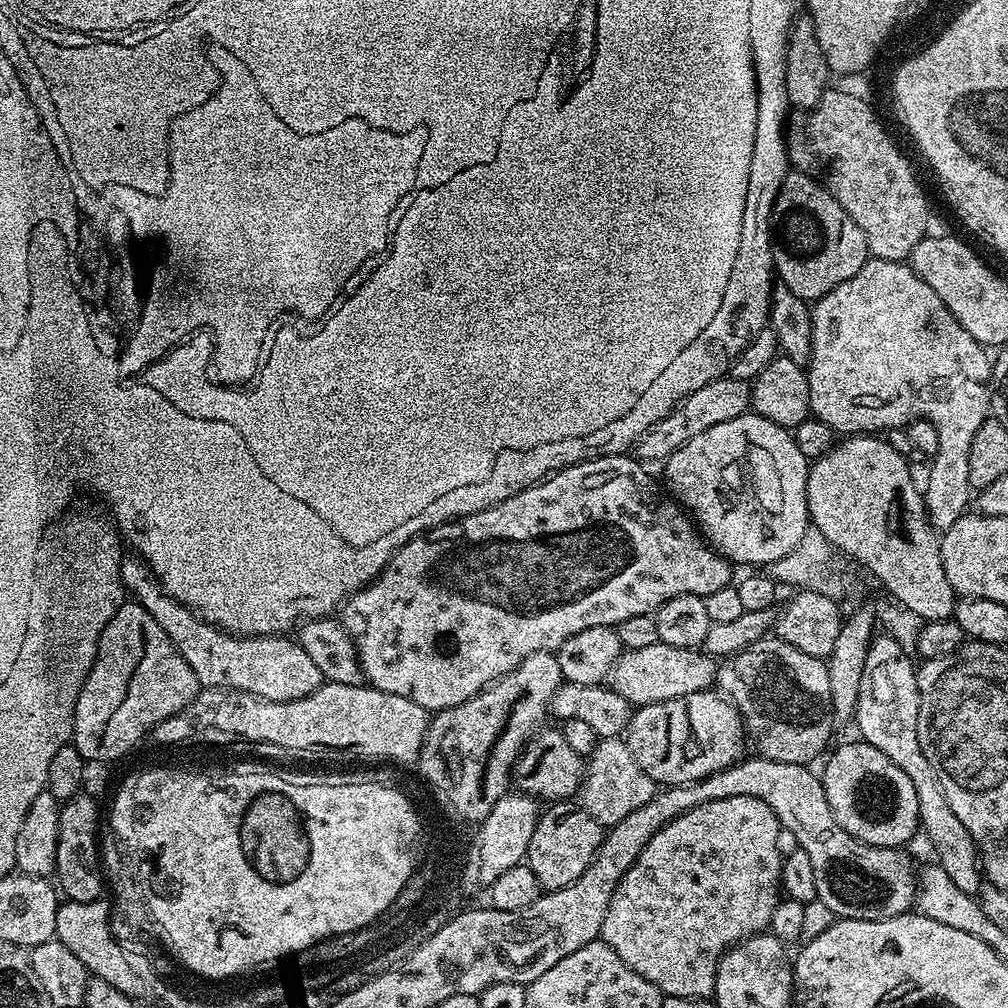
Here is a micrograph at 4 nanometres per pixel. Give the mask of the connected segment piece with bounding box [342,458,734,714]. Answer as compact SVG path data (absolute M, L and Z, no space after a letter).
M600 458L571 464L568 468L553 472L539 484L532 484L518 494L498 502L493 508L462 516L458 520L449 520L446 526L435 529L431 535L421 534L403 544L375 581L349 596L342 608L342 623L356 644L367 683L386 694L410 698L410 702L418 702L418 706L435 714L474 698L483 688L526 662L526 658L532 654L555 653L564 645L566 638L574 638L574 634L582 634L582 630L611 628L626 622L626 618L651 616L663 604L682 594L707 598L715 591L731 585L734 580L733 565L709 545L691 515L686 514L685 509L663 487L660 489L656 485L655 478L644 469L647 467L643 463L635 459L624 459L628 458Z

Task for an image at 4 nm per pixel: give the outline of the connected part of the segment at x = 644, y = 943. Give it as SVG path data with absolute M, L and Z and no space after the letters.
M749 796L746 798L722 798L714 802L706 802L697 808L691 808L689 812L683 812L681 816L669 822L644 847L634 866L625 874L615 895L612 896L612 902L606 912L600 936L632 970L654 982L665 997L681 996L687 1000L711 997L716 991L716 972L720 969L720 960L723 959L725 953L743 940L748 940L751 936L761 935L771 925L772 915L777 904L782 900L780 836L782 837L780 819L774 814L774 810L770 810L766 801L758 798L750 798Z

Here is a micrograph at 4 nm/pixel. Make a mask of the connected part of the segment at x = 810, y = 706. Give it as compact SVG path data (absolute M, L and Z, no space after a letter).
M765 638L754 642L749 648L743 648L735 656L727 657L719 665L715 683L719 691L739 710L751 743L752 740L756 743L755 751L768 760L811 765L812 759L820 755L823 757L826 749L833 743L831 740L834 711L830 674L827 663L821 657L802 654L802 650L790 646L785 640Z

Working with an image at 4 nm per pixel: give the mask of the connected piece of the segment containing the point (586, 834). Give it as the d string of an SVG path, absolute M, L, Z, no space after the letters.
M552 806L552 808L541 815L540 820L536 823L534 834L530 838L530 846L526 857L526 863L530 870L534 870L534 874L540 882L541 889L555 890L557 888L565 888L570 886L578 879L586 869L592 865L592 859L596 857L596 852L600 849L606 835L605 829L586 811L583 807L568 808L563 812L563 807Z

